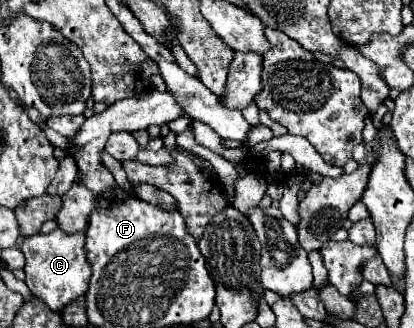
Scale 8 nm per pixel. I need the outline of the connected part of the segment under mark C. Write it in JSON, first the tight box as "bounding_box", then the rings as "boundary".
{"bounding_box":[22,229,92,311],"boundary":[[[54,229],[50,233],[36,233],[22,243],[22,253],[26,257],[26,285],[32,295],[42,299],[52,311],[62,311],[72,299],[78,299],[86,293],[88,281],[92,277],[92,265],[84,255],[84,233],[64,233]]]}

